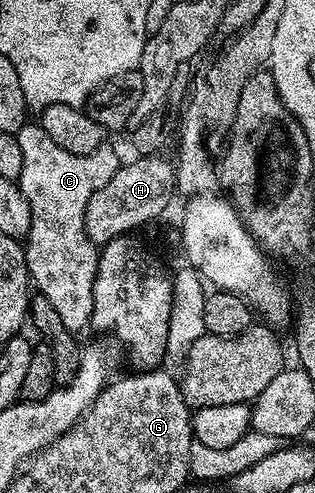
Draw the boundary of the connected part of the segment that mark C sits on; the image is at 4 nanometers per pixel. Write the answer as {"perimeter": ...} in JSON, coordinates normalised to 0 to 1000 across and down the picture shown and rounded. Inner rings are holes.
{"perimeter":[[[89,247],[54,270],[76,327],[57,361],[60,383],[92,410],[98,465],[79,481],[86,558],[121,598],[156,604],[168,629],[219,671],[251,677],[286,659],[295,637],[295,580],[314,546],[317,505],[276,481],[270,426],[283,402],[371,353],[384,323],[349,296],[279,316],[194,304],[121,249]]]}

